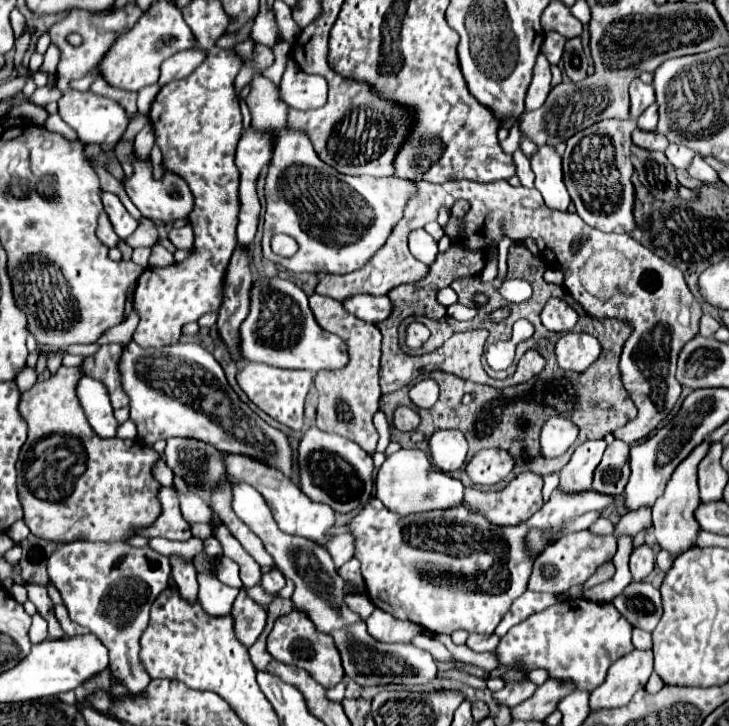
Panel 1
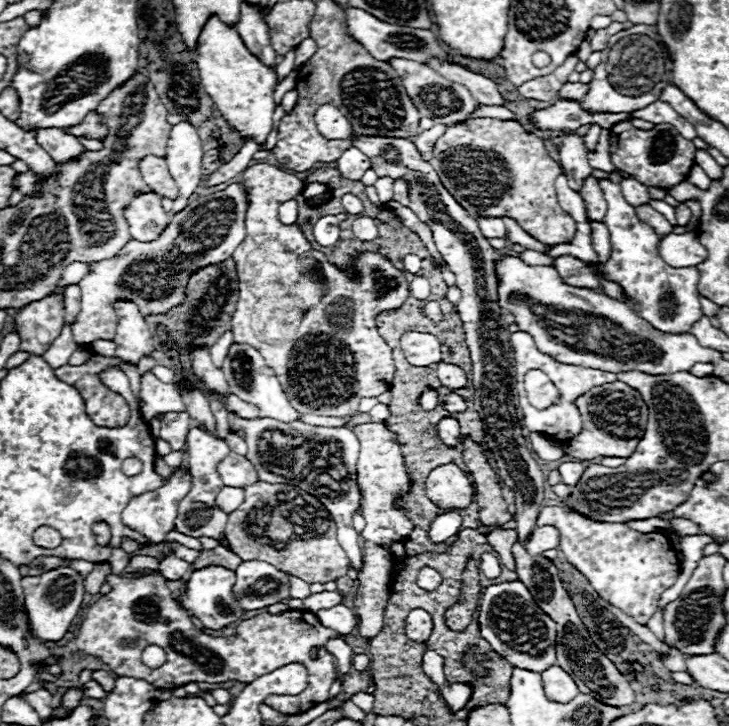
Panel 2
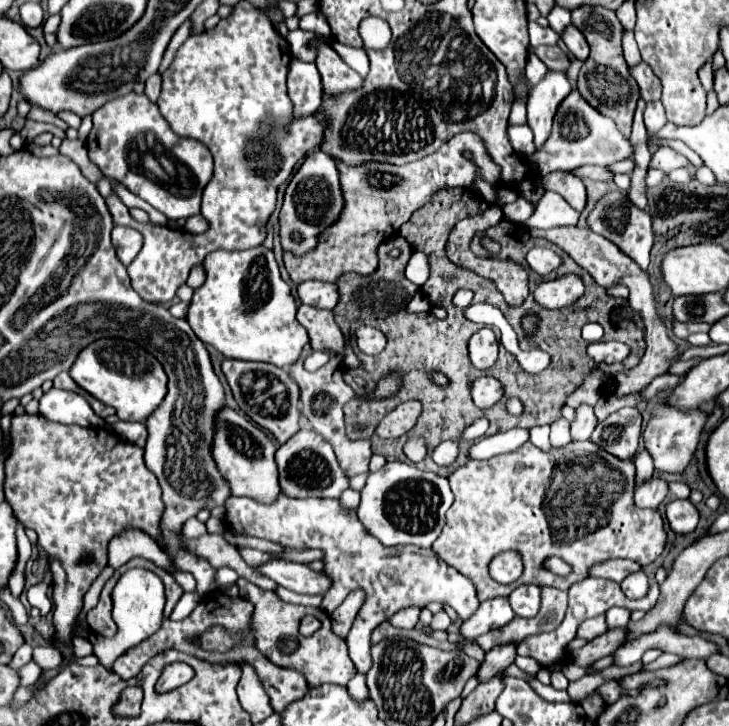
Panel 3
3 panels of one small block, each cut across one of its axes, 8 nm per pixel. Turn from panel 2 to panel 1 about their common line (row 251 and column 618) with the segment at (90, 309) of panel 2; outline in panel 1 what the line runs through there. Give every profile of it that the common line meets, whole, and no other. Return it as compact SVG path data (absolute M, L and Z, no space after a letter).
M602 120L586 130L576 132L566 142L562 156L564 184L576 206L578 216L592 228L606 234L632 234L636 230L634 202L636 188L632 184L630 164L630 134L636 128L636 120Z

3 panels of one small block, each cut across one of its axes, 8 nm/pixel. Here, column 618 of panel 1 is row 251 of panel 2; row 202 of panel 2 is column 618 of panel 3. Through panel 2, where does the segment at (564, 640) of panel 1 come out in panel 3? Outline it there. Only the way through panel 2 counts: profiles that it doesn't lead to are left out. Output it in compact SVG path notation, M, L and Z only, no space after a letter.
M610 608L606 612L606 622L608 622L608 628L624 628L630 620L630 610L626 608Z

